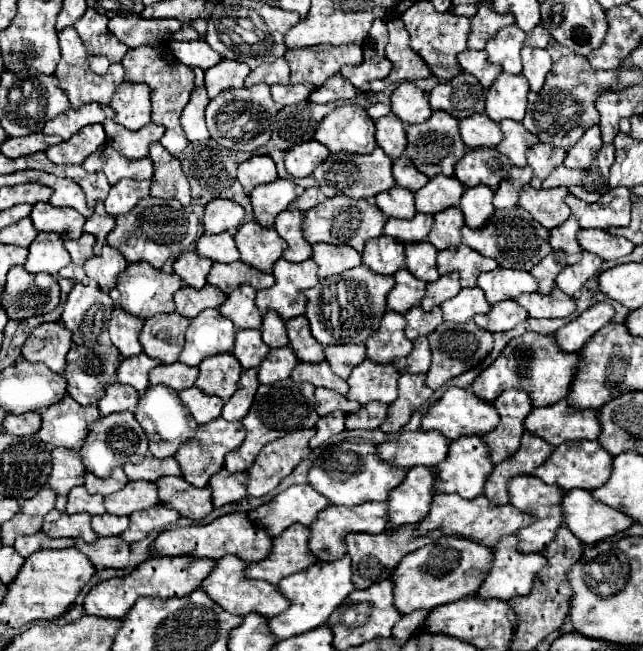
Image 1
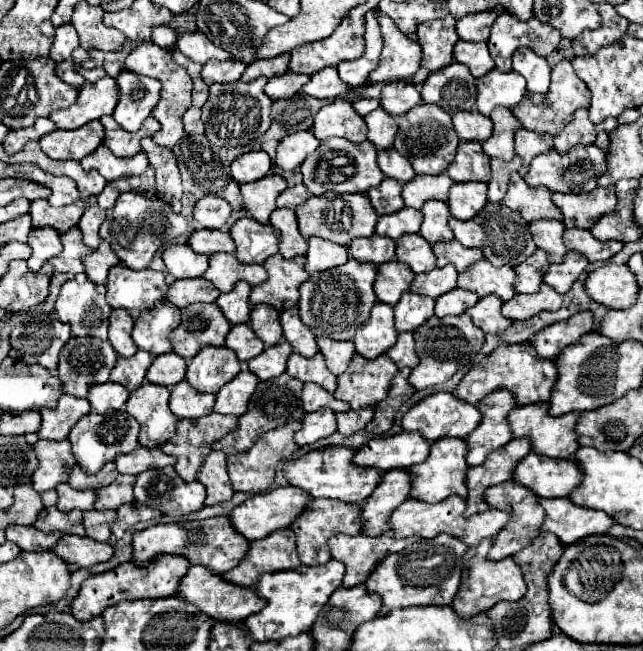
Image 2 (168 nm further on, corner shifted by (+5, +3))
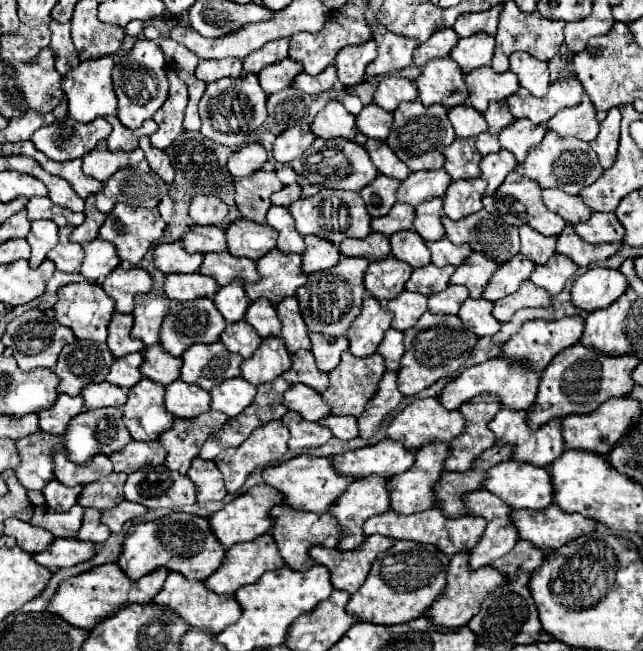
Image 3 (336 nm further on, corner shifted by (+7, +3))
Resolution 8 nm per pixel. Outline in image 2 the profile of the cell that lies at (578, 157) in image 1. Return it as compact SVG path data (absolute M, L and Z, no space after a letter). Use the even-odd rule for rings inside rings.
M580 109L574 113L572 123L568 123L554 137L554 149L558 149L558 153L568 153L574 147L592 145L594 139L596 139L596 125L588 119L588 111Z

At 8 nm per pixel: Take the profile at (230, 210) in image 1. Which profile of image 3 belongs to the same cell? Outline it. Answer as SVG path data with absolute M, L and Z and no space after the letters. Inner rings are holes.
M196 195L190 203L190 217L196 225L218 225L228 215L228 205L212 195Z

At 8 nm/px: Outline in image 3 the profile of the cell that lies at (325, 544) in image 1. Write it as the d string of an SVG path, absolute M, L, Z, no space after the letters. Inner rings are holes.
M276 505L276 509L272 509L272 517L276 517L276 525L272 527L272 537L278 545L278 553L282 557L282 561L294 569L294 571L304 571L308 567L314 565L314 561L310 561L308 551L312 545L324 545L324 547L336 547L338 545L338 527L336 527L336 519L330 517L330 513L306 513L306 511L294 511L286 505Z

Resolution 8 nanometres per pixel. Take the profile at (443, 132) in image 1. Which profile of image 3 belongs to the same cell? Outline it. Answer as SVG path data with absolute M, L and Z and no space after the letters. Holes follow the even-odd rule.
M416 99L416 101L400 105L394 111L394 125L390 129L390 135L388 135L386 143L398 155L398 159L408 165L410 171L420 171L420 169L442 169L442 165L444 165L444 149L454 139L456 139L456 135L454 135L454 129L450 125L450 121L448 121L444 105L424 107Z

